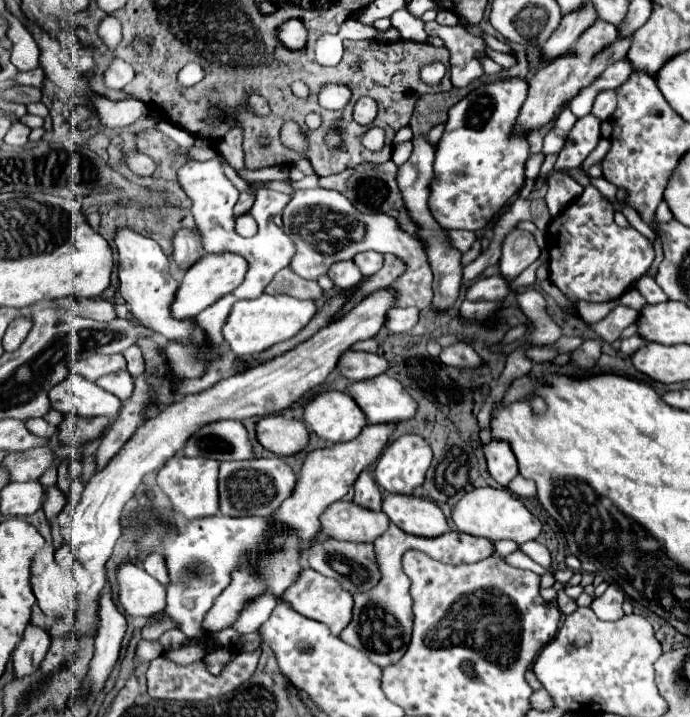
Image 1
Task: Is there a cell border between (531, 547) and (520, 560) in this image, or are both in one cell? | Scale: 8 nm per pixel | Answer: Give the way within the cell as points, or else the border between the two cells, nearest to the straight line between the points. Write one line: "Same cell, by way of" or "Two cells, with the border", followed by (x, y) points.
Two cells, with the border (519, 549), (527, 554), (531, 560), (538, 562), (543, 568), (548, 569)

